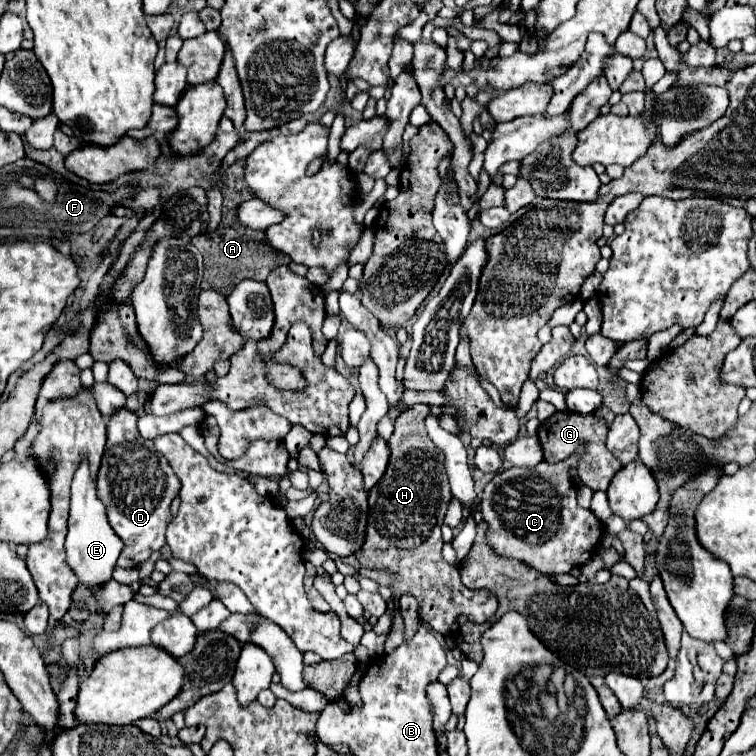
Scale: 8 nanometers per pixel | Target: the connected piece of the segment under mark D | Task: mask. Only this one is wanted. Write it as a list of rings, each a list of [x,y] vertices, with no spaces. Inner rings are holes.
[[[125,407],[115,411],[107,423],[107,445],[97,477],[97,495],[107,507],[113,531],[125,543],[117,561],[119,567],[137,567],[165,545],[165,527],[173,519],[171,501],[179,489],[181,481],[167,459],[153,447],[153,441],[139,435],[137,415]]]

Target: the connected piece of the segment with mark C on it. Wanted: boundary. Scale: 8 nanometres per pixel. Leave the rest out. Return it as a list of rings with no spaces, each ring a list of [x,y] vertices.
[[[569,457],[555,465],[541,461],[539,465],[531,469],[511,467],[507,471],[497,473],[487,483],[483,491],[483,499],[481,499],[481,515],[489,527],[485,541],[497,555],[507,559],[517,559],[541,571],[543,575],[553,575],[553,573],[569,573],[573,567],[581,567],[597,553],[597,545],[603,537],[603,523],[591,511],[577,505],[577,491],[569,475],[569,469],[575,465],[577,465],[577,459]]]

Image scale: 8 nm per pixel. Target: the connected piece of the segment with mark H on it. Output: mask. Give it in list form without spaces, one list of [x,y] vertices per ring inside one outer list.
[[[413,405],[395,421],[395,433],[389,439],[389,447],[391,447],[389,467],[381,477],[381,481],[369,491],[367,537],[365,537],[365,545],[361,547],[361,551],[355,553],[355,557],[367,569],[385,569],[397,575],[399,579],[391,583],[393,597],[411,593],[419,603],[421,621],[431,625],[441,635],[447,635],[449,627],[453,625],[453,619],[461,613],[467,615],[473,623],[485,623],[497,611],[497,597],[486,589],[467,589],[459,579],[459,571],[441,557],[441,545],[443,545],[441,525],[447,511],[447,503],[451,499],[451,489],[443,465],[445,455],[433,445],[433,441],[425,431],[427,415],[429,415],[429,405]]]

